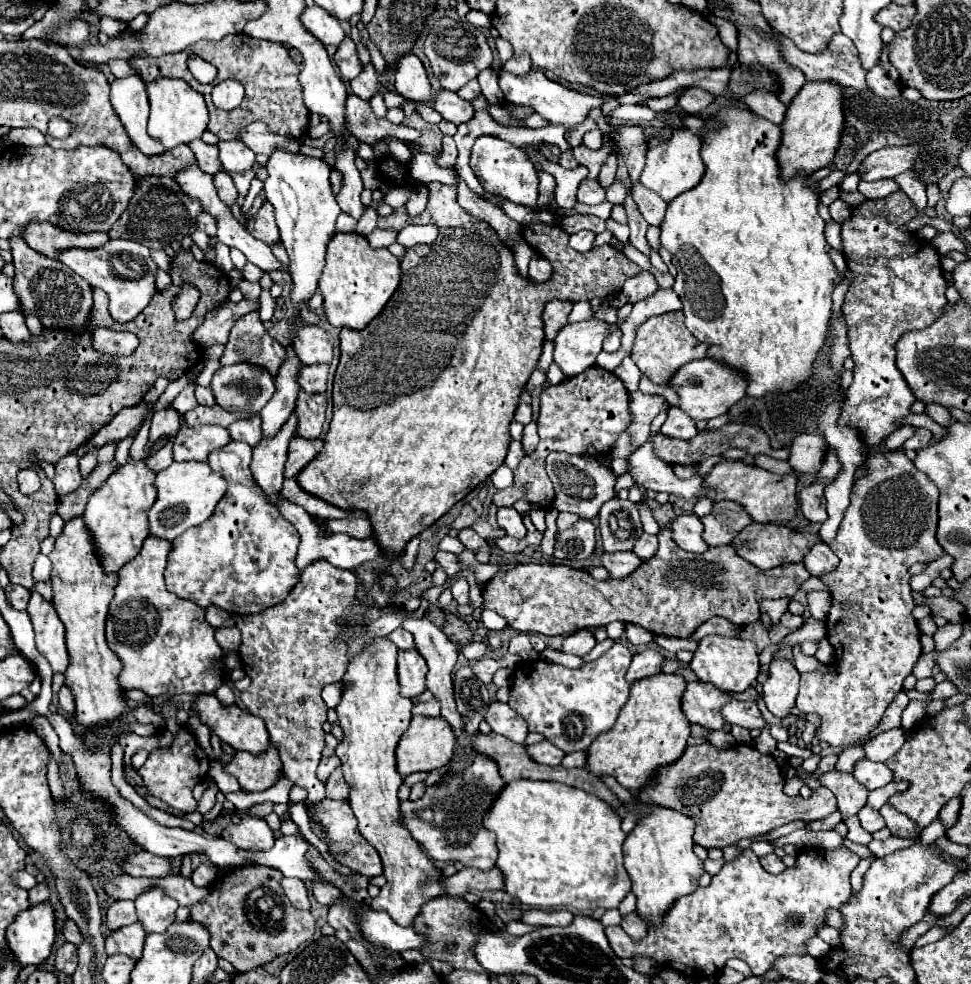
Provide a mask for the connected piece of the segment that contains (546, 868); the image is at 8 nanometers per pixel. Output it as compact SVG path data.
M518 779L508 783L484 813L484 829L496 833L498 861L496 867L504 875L504 891L530 907L574 907L580 911L604 907L614 909L630 891L630 879L622 865L622 843L626 839L620 829L616 811L576 787L556 781Z

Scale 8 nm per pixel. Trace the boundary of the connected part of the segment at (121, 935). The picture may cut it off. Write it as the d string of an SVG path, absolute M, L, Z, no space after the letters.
M132 923L128 927L120 927L120 931L112 931L106 937L106 953L108 955L128 955L130 959L138 961L142 955L144 945L144 927L142 923Z

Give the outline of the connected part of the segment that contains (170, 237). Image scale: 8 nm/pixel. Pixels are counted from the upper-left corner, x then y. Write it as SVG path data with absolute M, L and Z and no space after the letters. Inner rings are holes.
M172 177L140 179L128 209L112 225L108 235L110 239L132 239L140 245L146 245L148 249L164 249L170 247L172 241L182 241L184 237L192 235L198 229L196 217L202 211L204 211L202 203L180 191L180 185Z

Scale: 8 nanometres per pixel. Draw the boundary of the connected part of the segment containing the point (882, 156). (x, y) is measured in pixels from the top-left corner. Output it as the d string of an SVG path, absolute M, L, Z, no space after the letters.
M882 147L864 159L856 173L862 181L896 177L912 167L916 153L916 147Z

